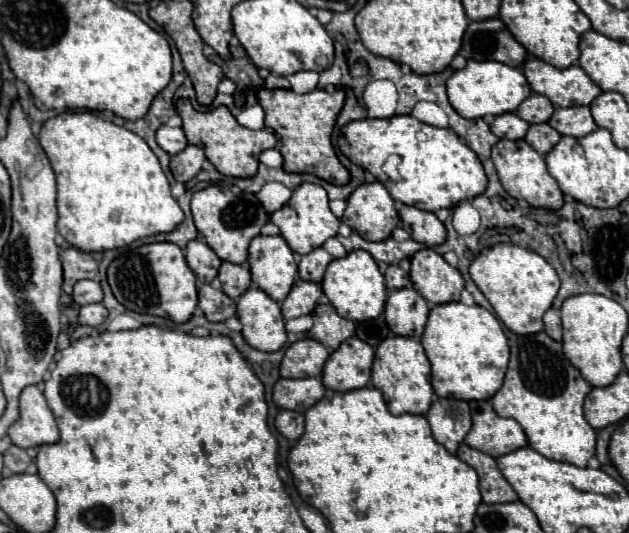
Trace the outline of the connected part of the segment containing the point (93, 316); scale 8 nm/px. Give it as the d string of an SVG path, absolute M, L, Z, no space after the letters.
M93 303L93 305L83 305L79 311L79 323L81 325L101 325L107 319L107 309L103 303Z

